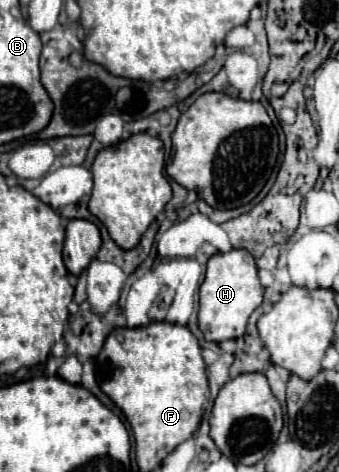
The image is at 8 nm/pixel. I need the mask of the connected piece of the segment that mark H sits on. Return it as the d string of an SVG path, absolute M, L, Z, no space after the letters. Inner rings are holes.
M232 249L228 253L216 253L208 261L204 283L200 285L200 309L198 309L198 327L204 333L206 341L226 341L238 339L246 333L246 323L250 313L262 303L262 285L258 281L258 269L244 249Z

